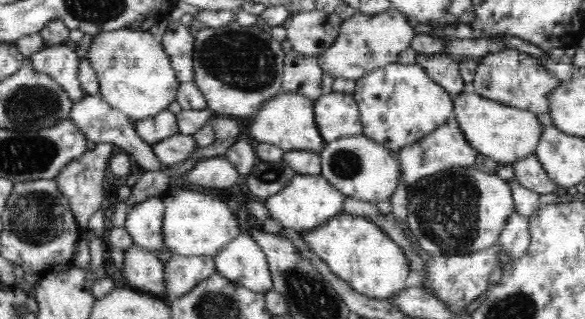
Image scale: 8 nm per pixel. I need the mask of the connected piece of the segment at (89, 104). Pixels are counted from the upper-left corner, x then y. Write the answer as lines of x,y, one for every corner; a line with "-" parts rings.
87,93
87,96
83,100
74,102
70,119
88,140
91,140
95,144
113,144
117,149
131,155
136,160
136,166
143,168
144,171
161,172
161,170
165,170
167,165
161,163
161,159
155,155
153,145
144,142
138,136
134,121
131,121
129,117
126,117
119,110
115,110
112,106
106,104
102,100
101,95
97,96

